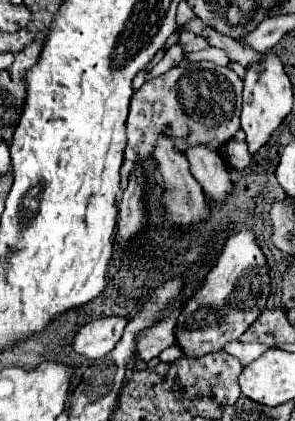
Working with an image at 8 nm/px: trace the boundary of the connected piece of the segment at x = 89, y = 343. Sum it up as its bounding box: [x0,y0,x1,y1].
[74,318,126,360]

